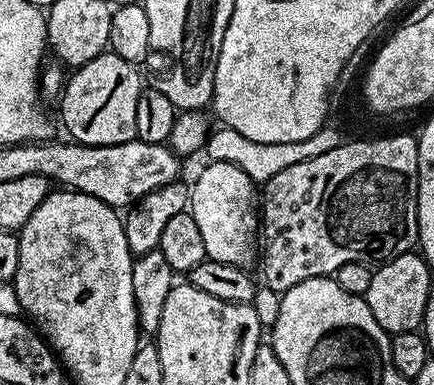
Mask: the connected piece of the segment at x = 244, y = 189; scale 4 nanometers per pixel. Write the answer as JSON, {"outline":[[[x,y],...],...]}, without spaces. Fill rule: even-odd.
{"outline":[[[207,162],[204,170],[195,178],[195,187],[189,190],[189,213],[197,220],[201,240],[205,240],[207,258],[213,262],[229,264],[245,271],[257,262],[257,243],[261,238],[261,202],[257,197],[257,184],[241,168],[224,162]]]}

